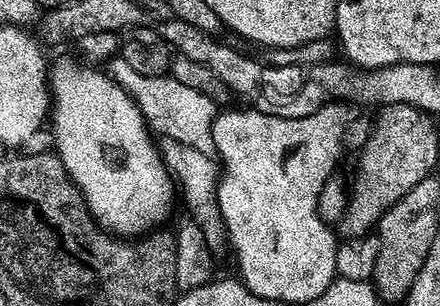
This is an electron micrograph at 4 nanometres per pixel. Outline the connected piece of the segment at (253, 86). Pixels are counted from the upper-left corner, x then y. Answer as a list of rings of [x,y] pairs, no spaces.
[[[168,18],[164,25],[159,25],[158,31],[162,39],[168,41],[179,55],[194,58],[194,62],[202,62],[233,91],[235,95],[245,94],[250,101],[256,102],[255,109],[266,116],[288,116],[288,108],[297,100],[306,84],[306,72],[296,64],[284,66],[266,66],[260,64],[232,47],[216,42],[209,33],[198,30],[194,25],[188,25],[182,20]]]

